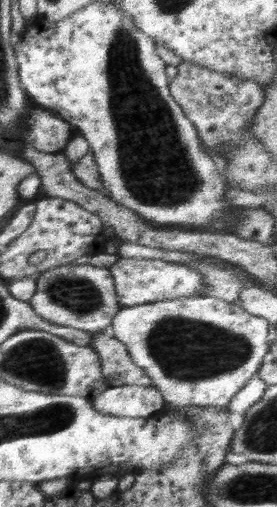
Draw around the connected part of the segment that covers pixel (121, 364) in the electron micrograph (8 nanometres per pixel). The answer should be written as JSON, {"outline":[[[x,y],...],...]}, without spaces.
{"outline":[[[102,332],[89,341],[89,346],[100,356],[102,374],[109,387],[120,385],[152,386],[153,381],[144,369],[134,364],[127,347],[116,338],[107,338]]]}

